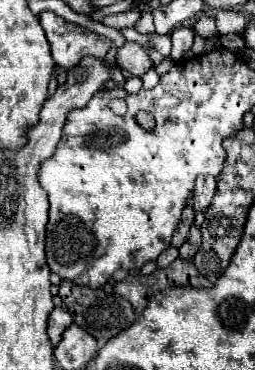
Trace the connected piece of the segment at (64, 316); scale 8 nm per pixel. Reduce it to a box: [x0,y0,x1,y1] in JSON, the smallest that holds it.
[47,305,73,347]

